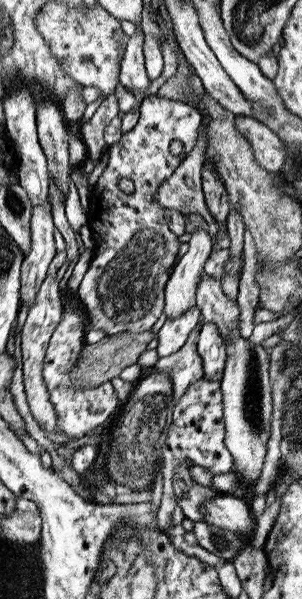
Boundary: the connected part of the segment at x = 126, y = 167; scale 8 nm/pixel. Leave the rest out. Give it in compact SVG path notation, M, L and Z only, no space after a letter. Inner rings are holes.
M147 96L139 108L137 124L107 150L109 160L93 186L93 202L89 204L87 214L93 224L89 228L95 234L95 256L85 272L85 276L89 276L89 284L83 284L81 280L77 288L77 300L85 306L89 316L89 330L105 330L107 336L121 332L145 332L151 330L163 314L163 286L167 284L169 270L177 260L179 242L169 230L163 216L165 208L155 202L155 194L181 164L181 160L169 152L171 142L179 140L183 144L183 152L189 154L197 144L201 122L201 112L189 104ZM121 178L133 180L133 194L119 190ZM93 282L97 282L97 288L87 290Z

